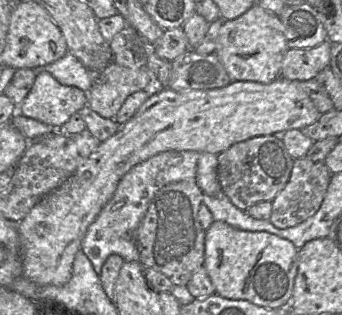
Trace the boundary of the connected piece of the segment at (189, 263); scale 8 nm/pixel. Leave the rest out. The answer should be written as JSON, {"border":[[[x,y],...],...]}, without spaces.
{"border":[[[188,179],[162,187],[133,232],[140,263],[164,274],[173,285],[186,286],[194,272],[204,266],[205,231],[198,219],[203,192],[195,180]]]}

